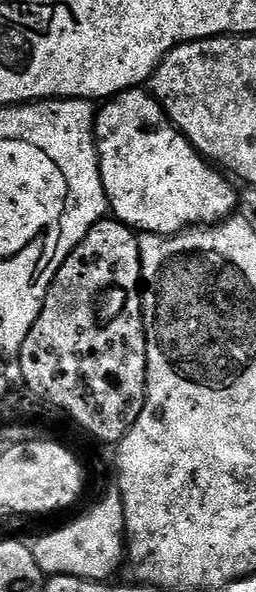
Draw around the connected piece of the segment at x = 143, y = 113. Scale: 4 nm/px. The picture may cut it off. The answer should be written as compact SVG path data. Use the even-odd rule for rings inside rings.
M143 87L120 93L97 111L96 149L100 155L100 177L111 215L133 230L153 236L175 236L197 226L215 226L237 211L237 185L200 155L200 151L164 113L164 108L152 97L151 91Z

